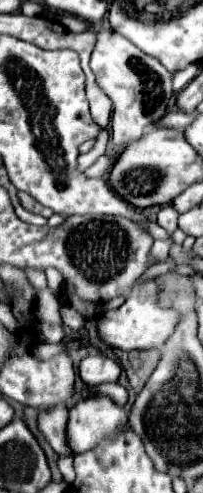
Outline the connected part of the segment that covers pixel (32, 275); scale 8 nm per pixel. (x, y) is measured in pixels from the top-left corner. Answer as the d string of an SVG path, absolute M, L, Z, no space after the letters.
M26 269L26 275L28 275L28 281L32 283L32 287L36 289L36 291L42 291L42 289L46 289L48 285L46 285L46 275L44 273L36 273L34 269Z

